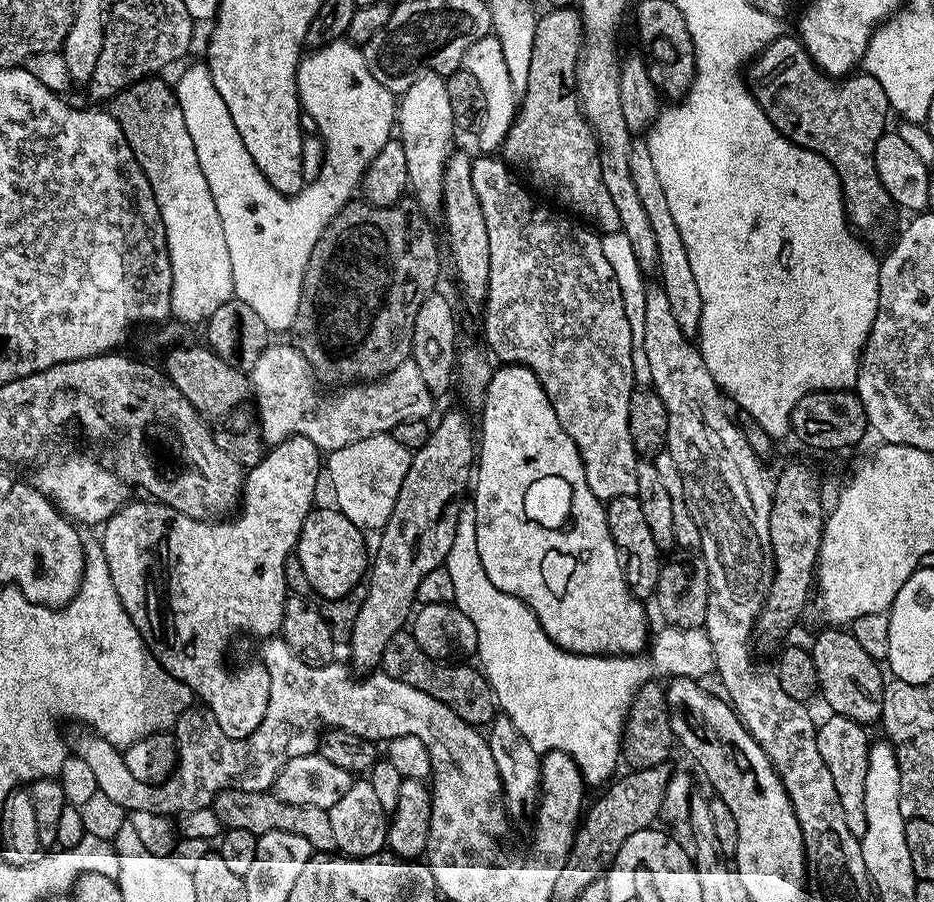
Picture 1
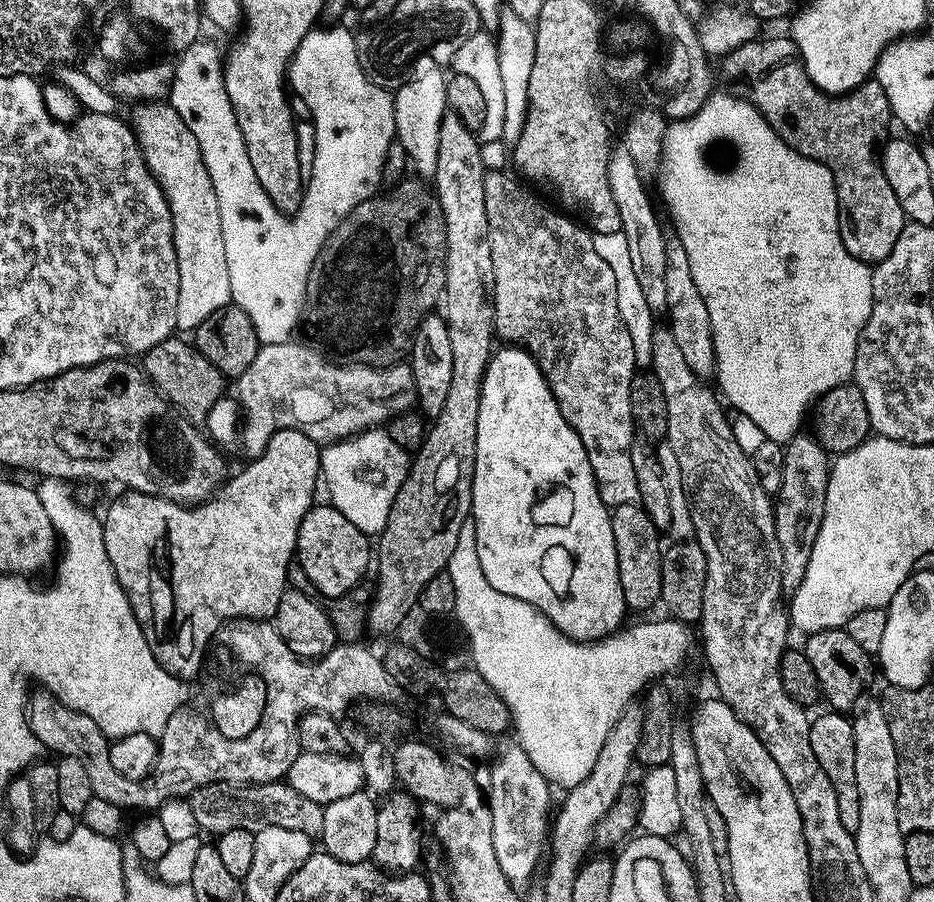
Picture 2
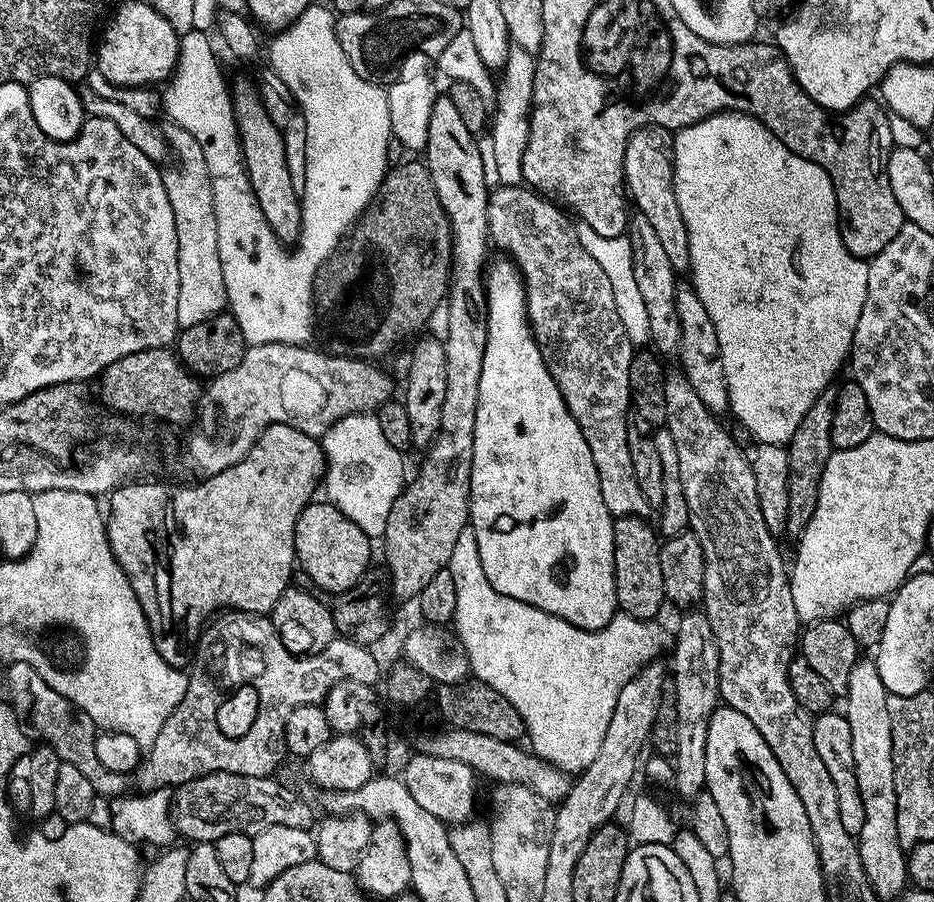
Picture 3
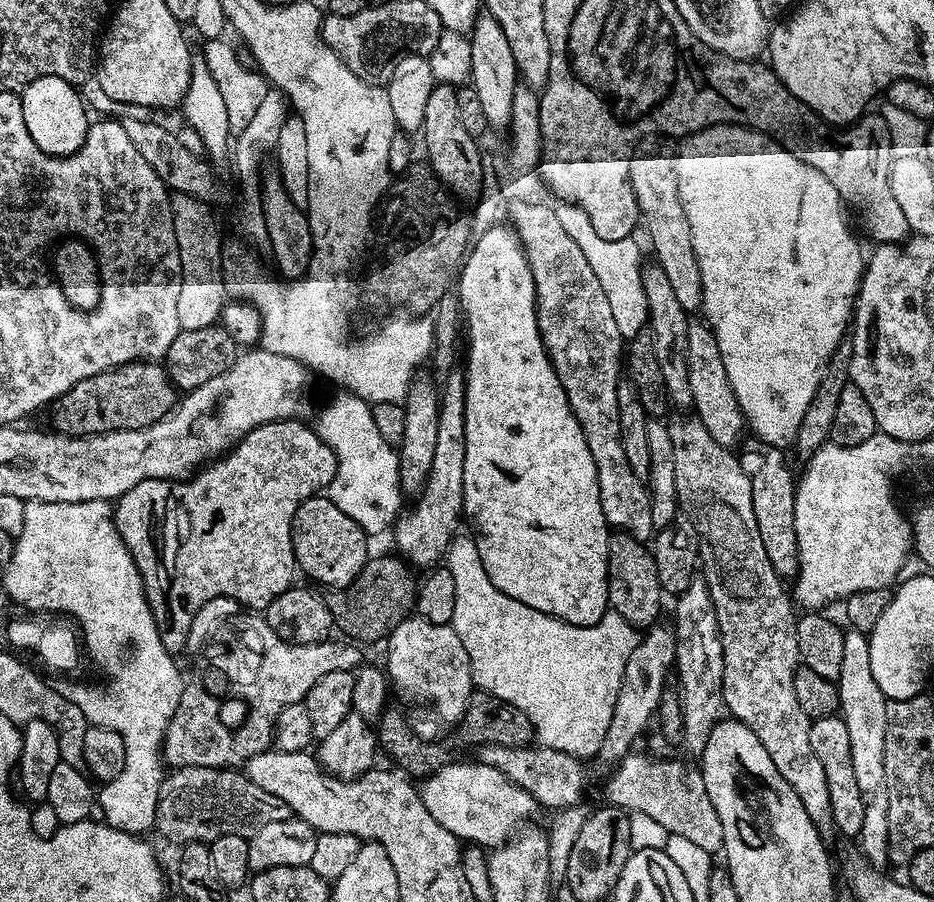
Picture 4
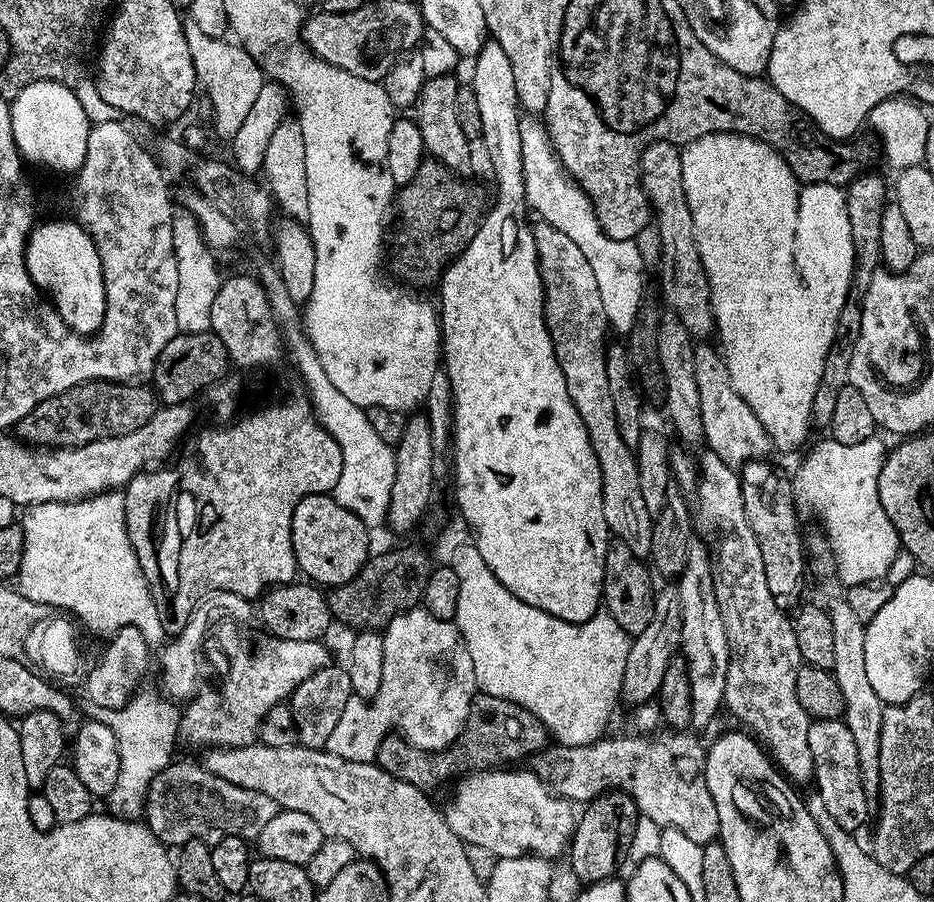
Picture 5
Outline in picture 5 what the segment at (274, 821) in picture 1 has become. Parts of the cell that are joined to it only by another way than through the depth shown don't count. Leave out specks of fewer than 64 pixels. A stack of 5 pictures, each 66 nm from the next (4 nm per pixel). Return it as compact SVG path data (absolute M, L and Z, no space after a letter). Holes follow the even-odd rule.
M171 762L150 782L143 819L165 846L179 846L191 840L204 840L208 836L240 836L252 842L277 811L278 805L270 794L258 794L258 790L246 790L246 786L226 782L226 778L207 772L203 763Z

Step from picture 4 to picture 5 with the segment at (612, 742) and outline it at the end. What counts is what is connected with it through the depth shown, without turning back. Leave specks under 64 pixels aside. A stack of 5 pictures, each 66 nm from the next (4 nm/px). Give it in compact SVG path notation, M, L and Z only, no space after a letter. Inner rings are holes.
M657 587L654 592L654 614L642 634L632 637L630 654L626 654L626 674L622 678L620 695L623 703L639 706L657 699L666 666L677 659L682 642L682 606L678 598L678 587Z

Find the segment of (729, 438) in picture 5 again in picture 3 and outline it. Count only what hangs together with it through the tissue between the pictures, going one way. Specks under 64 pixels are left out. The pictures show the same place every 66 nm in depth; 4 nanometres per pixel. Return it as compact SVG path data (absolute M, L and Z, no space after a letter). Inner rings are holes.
M691 286L677 287L676 309L678 322L682 324L682 340L678 353L681 366L679 369L690 382L690 386L694 386L694 394L702 398L708 409L717 414L727 413L729 407L726 370L722 370L722 354L718 350L718 333L714 331L714 322L710 322L710 314L706 314L702 298L698 298L695 288Z

